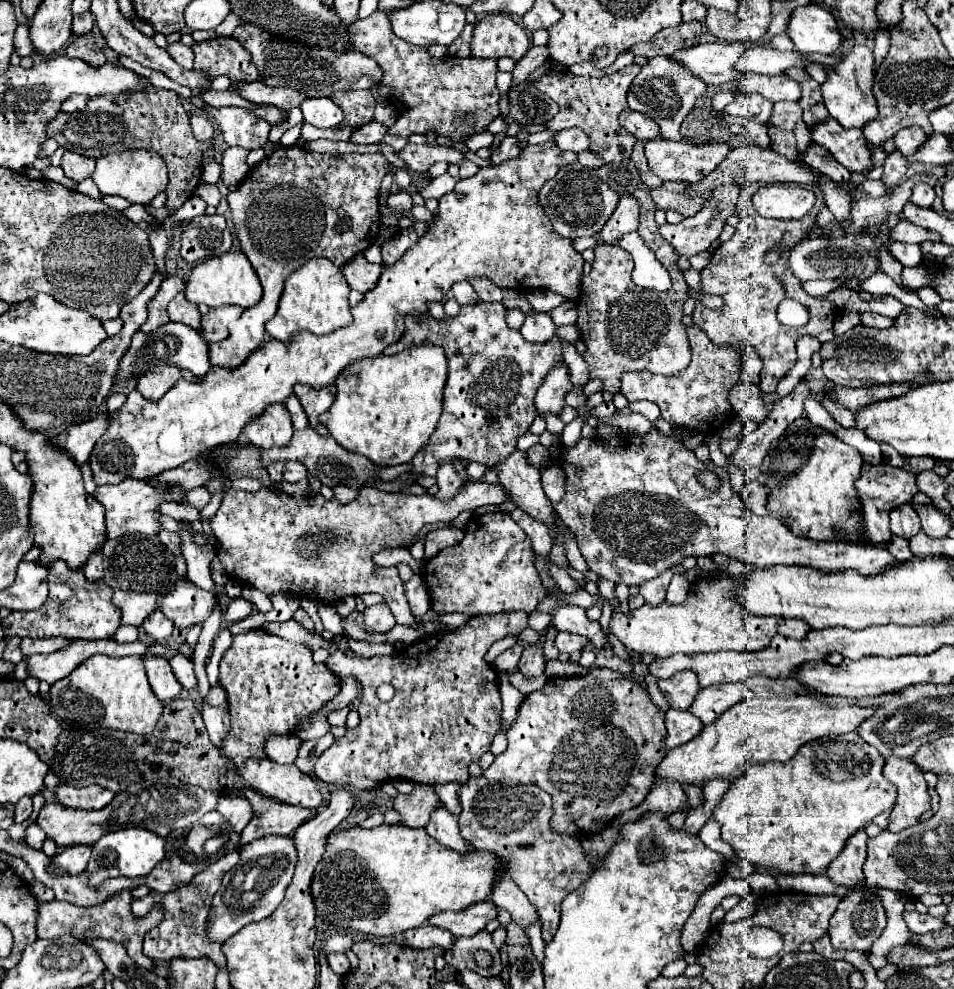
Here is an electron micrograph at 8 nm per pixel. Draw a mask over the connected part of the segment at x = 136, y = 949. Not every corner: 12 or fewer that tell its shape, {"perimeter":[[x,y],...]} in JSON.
{"perimeter":[[130,889],[82,909],[50,901],[38,907],[38,937],[110,939],[146,969],[142,935],[162,909],[130,911]]}

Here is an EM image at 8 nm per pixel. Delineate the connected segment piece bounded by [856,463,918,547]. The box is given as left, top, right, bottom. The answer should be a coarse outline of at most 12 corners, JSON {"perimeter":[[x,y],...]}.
{"perimeter":[[864,465],[856,489],[868,545],[890,543],[888,513],[918,493],[916,475]]}

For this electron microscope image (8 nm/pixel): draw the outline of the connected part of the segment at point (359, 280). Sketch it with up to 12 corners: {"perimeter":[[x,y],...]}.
{"perimeter":[[362,253],[342,267],[350,289],[366,293],[376,285],[382,265]]}

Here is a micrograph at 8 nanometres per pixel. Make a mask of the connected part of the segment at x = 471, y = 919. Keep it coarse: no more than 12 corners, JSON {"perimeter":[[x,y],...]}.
{"perimeter":[[492,903],[462,913],[436,913],[430,925],[468,937],[496,917]]}

